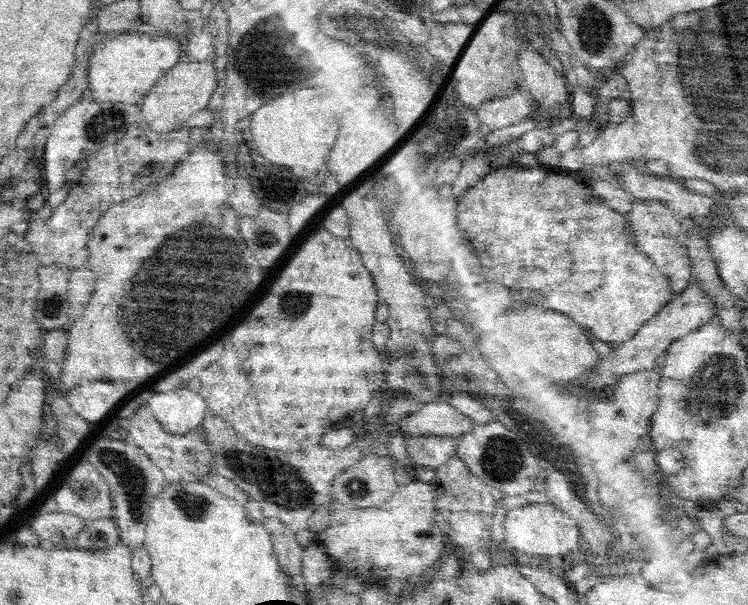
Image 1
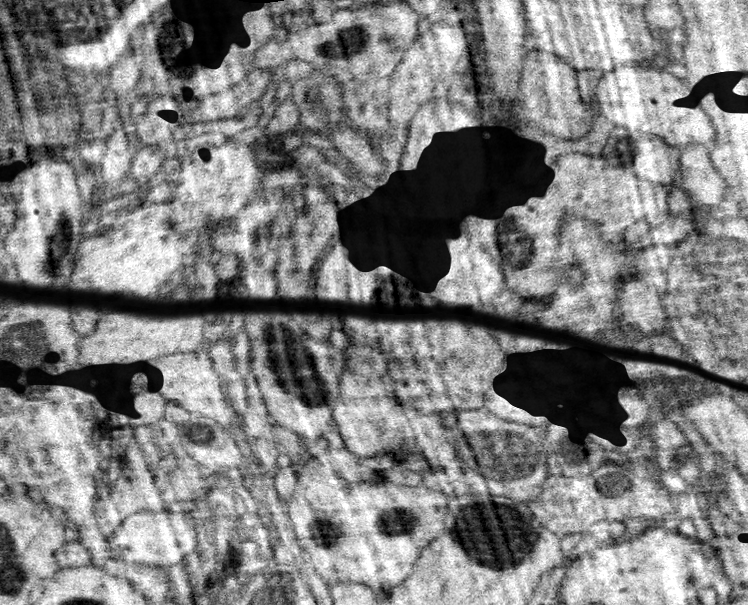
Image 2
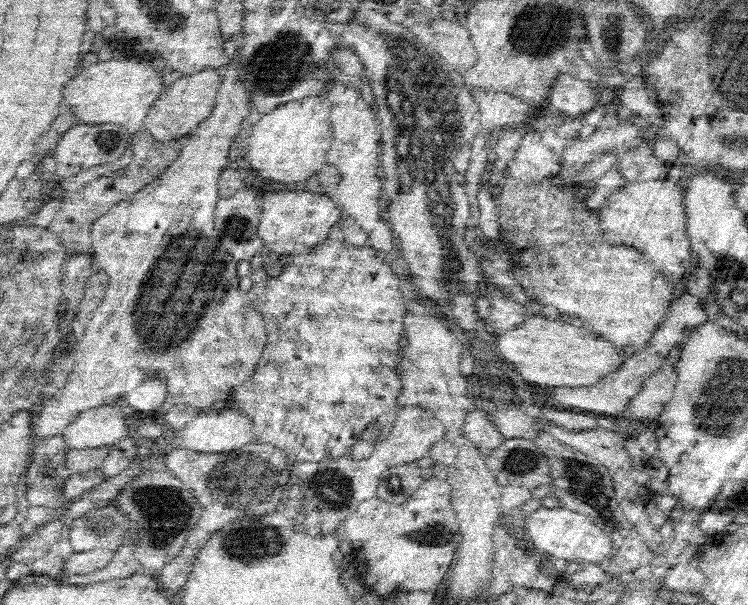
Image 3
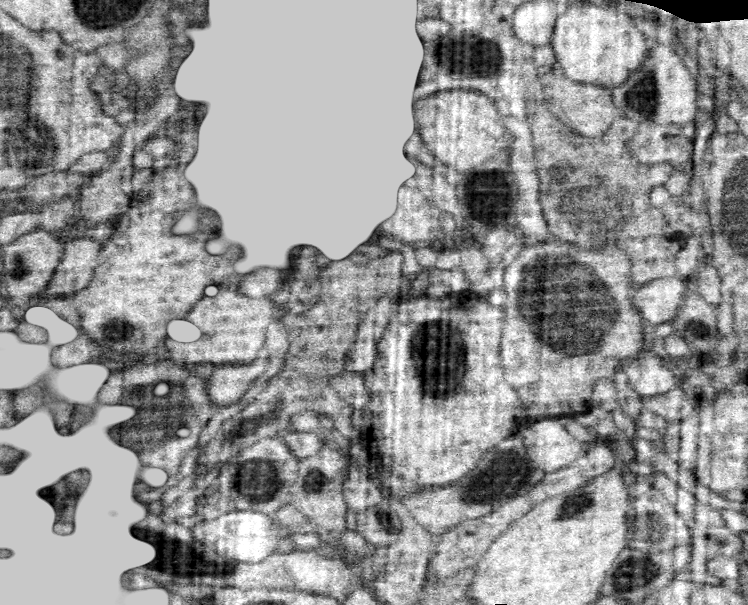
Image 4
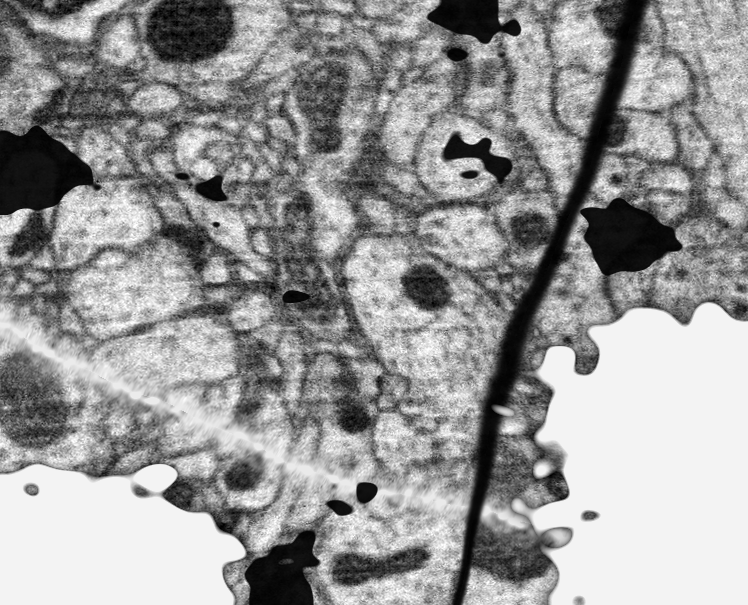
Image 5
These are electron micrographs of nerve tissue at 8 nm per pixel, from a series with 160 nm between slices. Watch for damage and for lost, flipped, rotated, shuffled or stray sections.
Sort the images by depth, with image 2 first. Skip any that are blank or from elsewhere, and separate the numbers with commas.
2, 5, 3, 1, 4

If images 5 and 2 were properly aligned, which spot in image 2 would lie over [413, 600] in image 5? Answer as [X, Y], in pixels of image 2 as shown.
[390, 567]

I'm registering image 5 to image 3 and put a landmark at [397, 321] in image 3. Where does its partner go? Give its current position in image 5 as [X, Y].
[366, 328]

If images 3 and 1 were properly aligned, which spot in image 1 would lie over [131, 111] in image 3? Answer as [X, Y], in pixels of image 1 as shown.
[134, 98]

